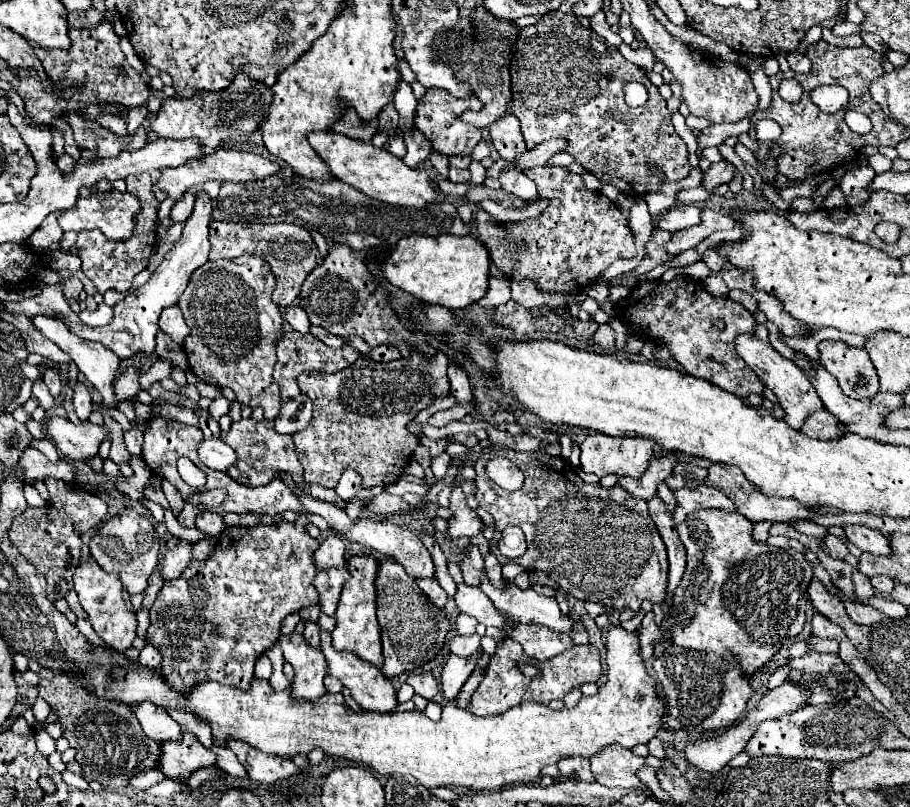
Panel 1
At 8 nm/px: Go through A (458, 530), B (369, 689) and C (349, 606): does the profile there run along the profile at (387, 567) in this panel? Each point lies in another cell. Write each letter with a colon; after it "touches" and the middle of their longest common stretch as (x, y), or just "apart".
A: apart
B: touches (384, 674)
C: touches (376, 615)

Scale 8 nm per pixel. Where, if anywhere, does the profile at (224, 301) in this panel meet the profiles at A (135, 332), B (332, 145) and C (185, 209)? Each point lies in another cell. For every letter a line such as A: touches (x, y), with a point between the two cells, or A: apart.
A: touches (189, 279)
B: apart
C: apart

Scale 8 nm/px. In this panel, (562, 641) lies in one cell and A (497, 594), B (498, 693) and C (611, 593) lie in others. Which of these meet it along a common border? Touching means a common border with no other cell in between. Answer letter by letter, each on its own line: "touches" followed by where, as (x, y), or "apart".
A: touches (545, 626)
B: touches (537, 659)
C: apart

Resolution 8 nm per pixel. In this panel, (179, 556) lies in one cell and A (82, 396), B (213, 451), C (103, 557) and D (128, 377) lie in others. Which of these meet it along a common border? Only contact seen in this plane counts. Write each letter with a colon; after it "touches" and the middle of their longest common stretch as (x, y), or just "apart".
A: apart
B: apart
C: touches (158, 560)
D: apart

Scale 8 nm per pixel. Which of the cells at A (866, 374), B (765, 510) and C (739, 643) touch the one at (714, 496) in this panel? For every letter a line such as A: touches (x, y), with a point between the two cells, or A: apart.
A: apart
B: touches (721, 493)
C: touches (706, 508)

